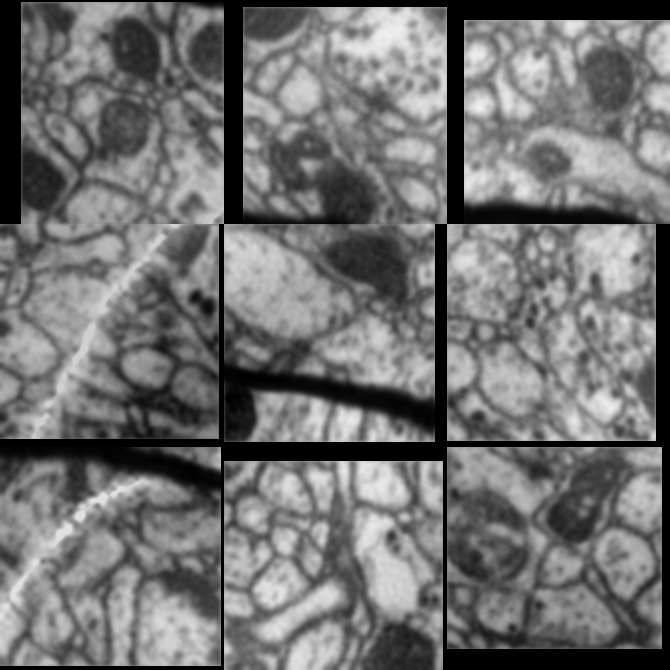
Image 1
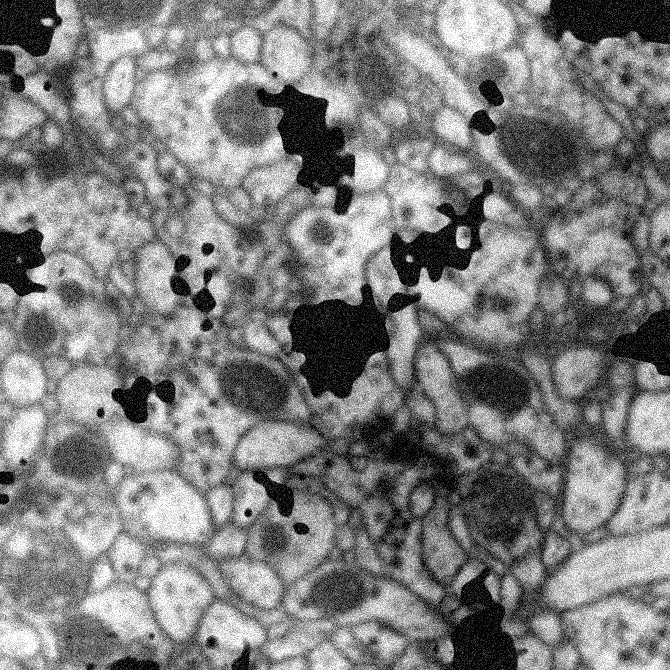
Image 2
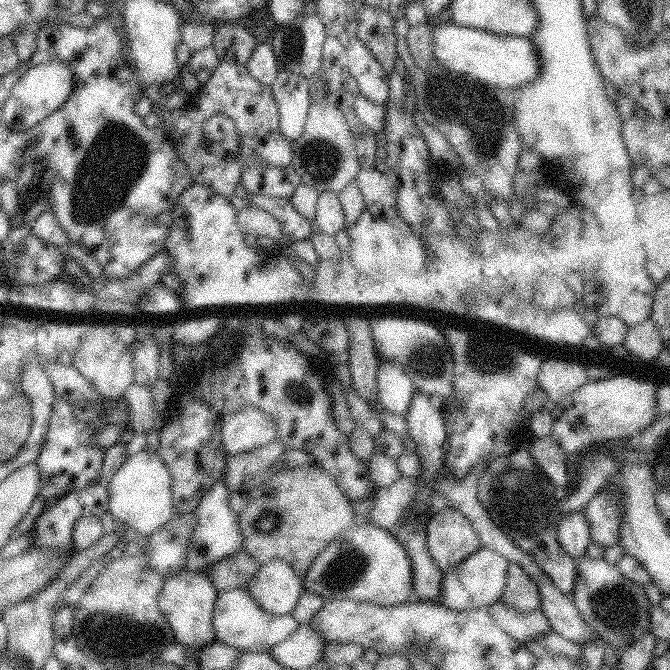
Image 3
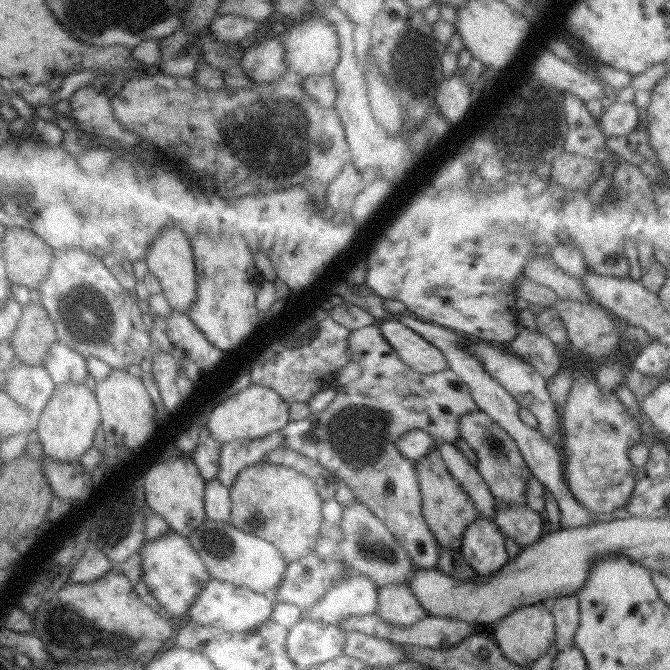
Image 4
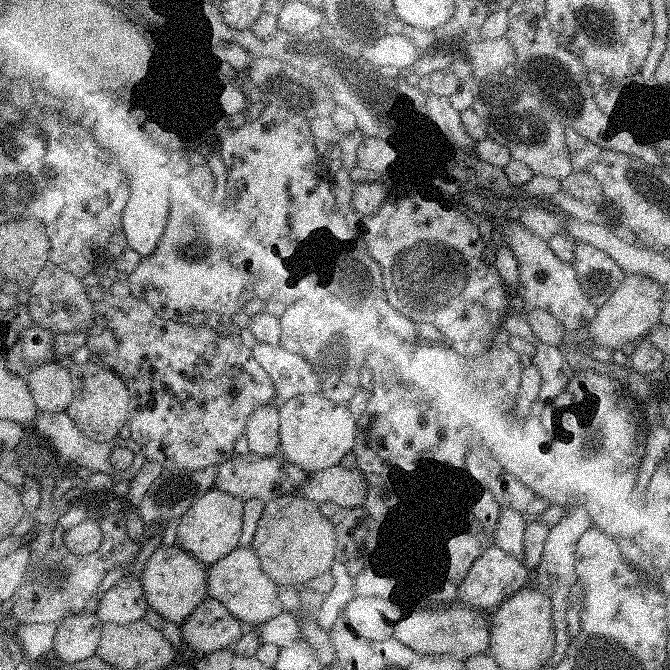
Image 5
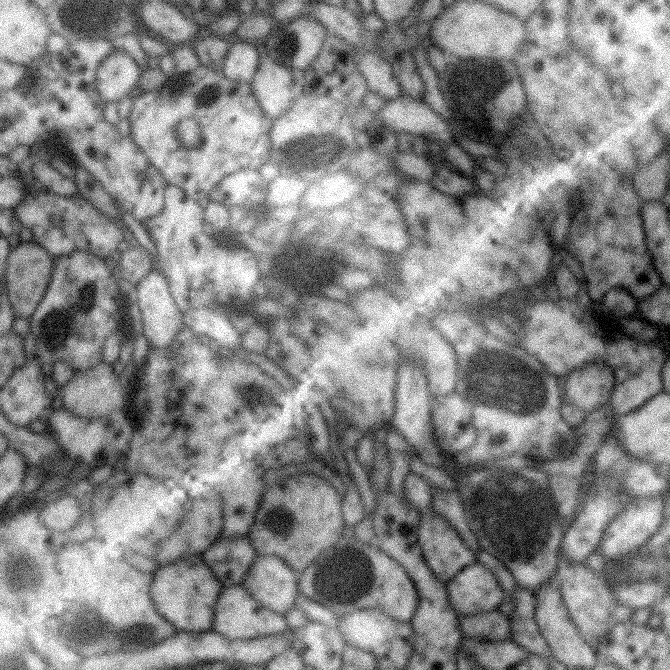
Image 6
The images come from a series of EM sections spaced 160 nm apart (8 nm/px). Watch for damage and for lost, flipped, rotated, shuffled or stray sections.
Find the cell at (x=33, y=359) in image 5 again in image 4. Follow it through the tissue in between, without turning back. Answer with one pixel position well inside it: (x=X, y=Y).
(x=32, y=387)

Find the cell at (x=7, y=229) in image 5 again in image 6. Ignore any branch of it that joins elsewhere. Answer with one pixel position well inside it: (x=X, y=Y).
(x=29, y=273)

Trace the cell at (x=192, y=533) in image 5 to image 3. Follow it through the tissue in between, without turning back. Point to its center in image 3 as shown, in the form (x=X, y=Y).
(x=141, y=493)

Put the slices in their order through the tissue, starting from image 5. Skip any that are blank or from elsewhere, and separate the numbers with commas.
5, 1, 4, 2, 6, 3

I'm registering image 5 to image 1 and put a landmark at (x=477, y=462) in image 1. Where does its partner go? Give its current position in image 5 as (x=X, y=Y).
(x=60, y=505)

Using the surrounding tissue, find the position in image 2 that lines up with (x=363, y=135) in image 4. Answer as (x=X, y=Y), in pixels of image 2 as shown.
(x=343, y=113)

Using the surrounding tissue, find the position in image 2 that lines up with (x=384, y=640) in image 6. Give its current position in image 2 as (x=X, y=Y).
(x=379, y=652)

